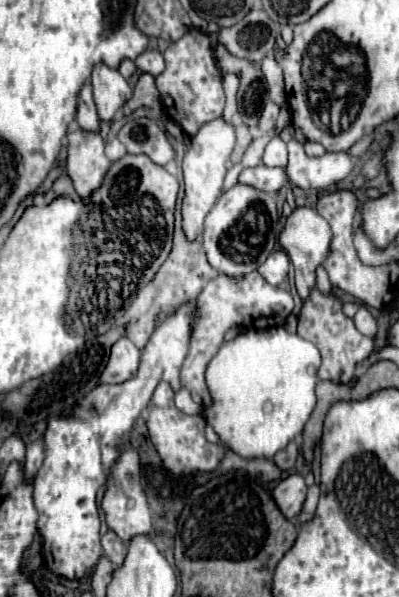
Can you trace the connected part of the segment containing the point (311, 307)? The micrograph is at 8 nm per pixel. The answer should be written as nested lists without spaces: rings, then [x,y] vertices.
[[[312,289],[310,295],[302,301],[302,309],[298,315],[298,335],[318,347],[322,355],[318,379],[326,379],[332,383],[350,383],[356,375],[356,367],[362,365],[362,361],[374,351],[374,337],[366,337],[354,327],[354,321],[342,311],[340,297],[336,293],[324,295],[318,289]]]

